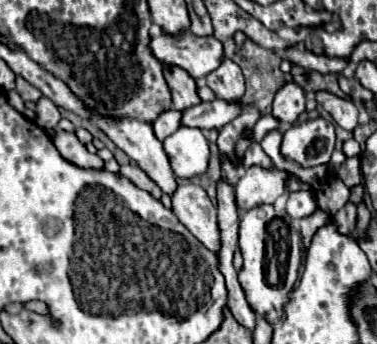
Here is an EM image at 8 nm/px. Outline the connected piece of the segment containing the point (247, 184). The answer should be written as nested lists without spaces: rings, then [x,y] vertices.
[[[251,167],[235,185],[235,201],[239,211],[249,211],[263,203],[275,203],[279,195],[285,193],[287,173],[279,169]]]

